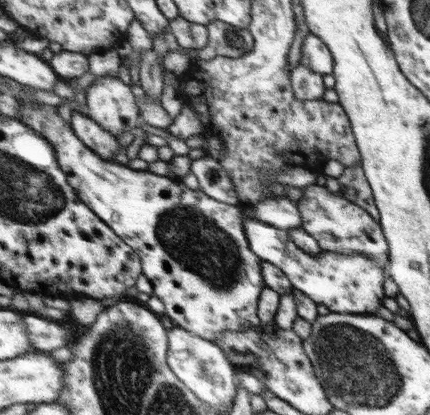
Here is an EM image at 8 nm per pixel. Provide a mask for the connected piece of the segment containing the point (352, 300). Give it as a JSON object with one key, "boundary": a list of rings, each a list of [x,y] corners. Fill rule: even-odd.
{"boundary":[[[254,218],[245,219],[245,231],[248,232],[249,243],[252,243],[253,251],[260,258],[269,263],[276,265],[289,278],[292,287],[301,291],[312,299],[315,303],[325,305],[331,312],[349,313],[349,314],[373,314],[376,313],[383,305],[385,289],[383,281],[387,279],[388,272],[384,270],[376,261],[363,254],[345,255],[339,252],[330,252],[321,250],[318,254],[309,255],[302,248],[298,248],[292,239],[291,233],[287,230],[272,227],[271,224]]]}

